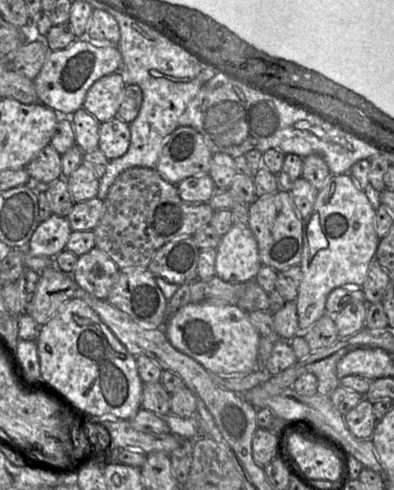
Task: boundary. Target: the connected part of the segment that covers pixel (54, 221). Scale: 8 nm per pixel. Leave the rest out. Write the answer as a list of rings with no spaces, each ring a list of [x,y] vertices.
[[[52,214],[40,222],[28,243],[28,249],[35,256],[55,257],[66,248],[71,232],[66,217]]]

